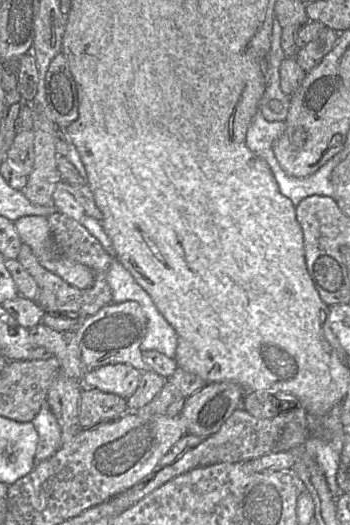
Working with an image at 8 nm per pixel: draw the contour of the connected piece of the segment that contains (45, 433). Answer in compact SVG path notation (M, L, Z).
M46 401L31 423L38 435L34 458L36 466L39 462L50 458L61 447L61 429Z

